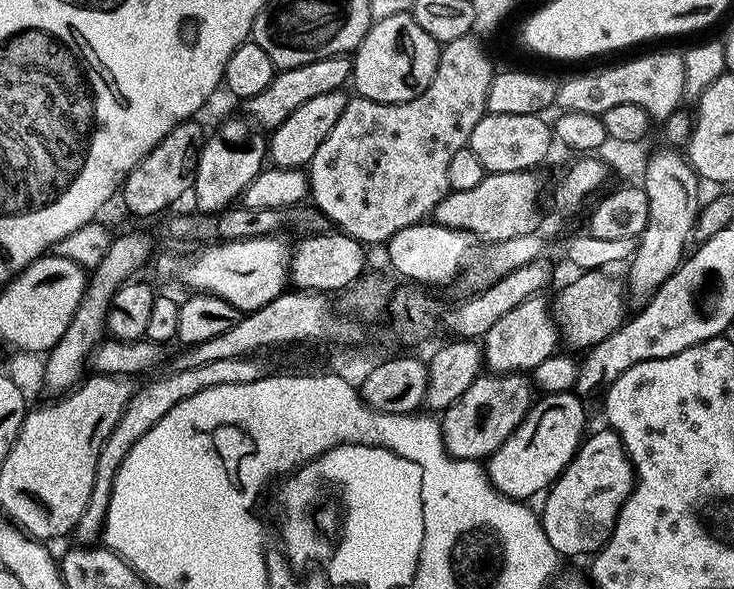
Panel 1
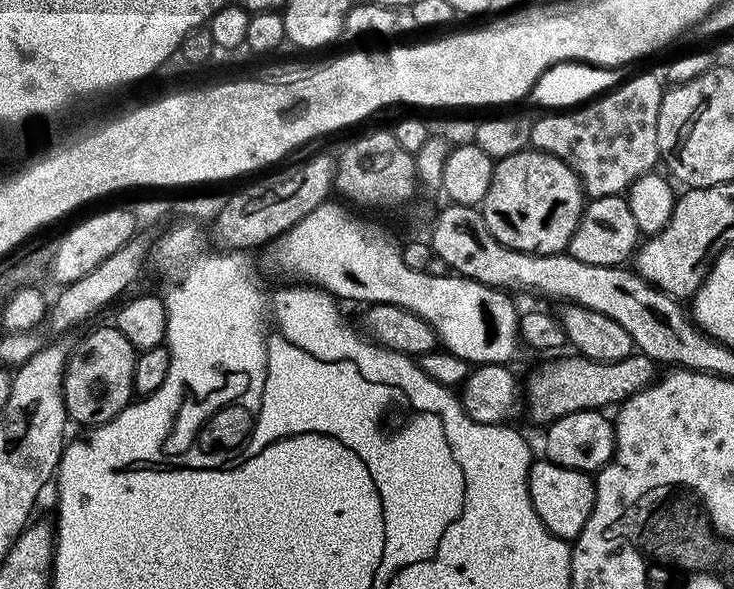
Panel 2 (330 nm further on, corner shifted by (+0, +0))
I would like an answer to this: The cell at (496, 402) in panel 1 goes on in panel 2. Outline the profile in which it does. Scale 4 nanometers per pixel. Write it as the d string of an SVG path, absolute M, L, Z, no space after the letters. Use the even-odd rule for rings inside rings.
M638 351L609 364L594 362L579 354L571 355L545 359L548 361L541 368L536 368L529 374L528 385L523 385L522 396L526 404L528 400L528 416L534 423L547 426L566 414L604 410L607 409L607 404L619 405L651 384L658 376L656 361Z

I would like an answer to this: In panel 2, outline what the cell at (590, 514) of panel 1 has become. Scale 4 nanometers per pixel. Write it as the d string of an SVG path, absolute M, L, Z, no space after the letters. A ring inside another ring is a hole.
M540 458L528 471L528 493L532 509L538 518L559 540L575 541L576 535L584 529L592 516L596 504L596 485L593 477L586 472L579 472L566 466L558 466L550 459Z

